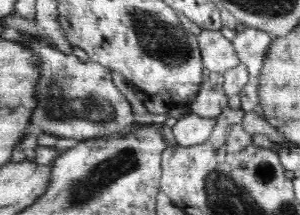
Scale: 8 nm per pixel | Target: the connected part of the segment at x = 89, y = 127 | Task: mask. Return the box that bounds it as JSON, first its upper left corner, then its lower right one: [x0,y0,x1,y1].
[21,35,135,141]

